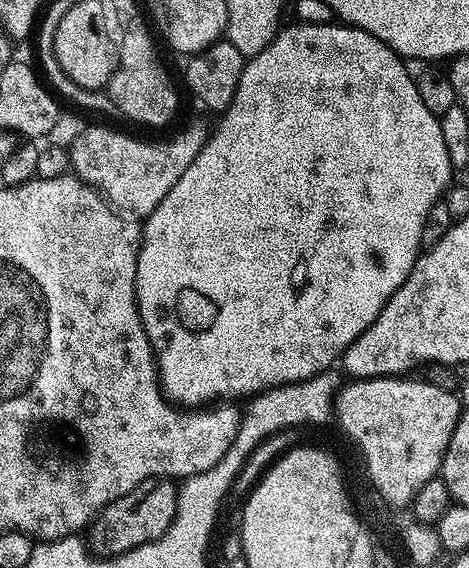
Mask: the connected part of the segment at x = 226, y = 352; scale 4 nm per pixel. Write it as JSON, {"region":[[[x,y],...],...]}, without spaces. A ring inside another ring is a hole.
{"region":[[[298,21],[295,24],[295,27],[283,26],[259,55],[245,60],[240,85],[226,110],[221,112],[218,127],[216,123],[196,161],[192,161],[192,165],[184,169],[184,177],[168,189],[168,197],[156,205],[154,212],[145,216],[141,228],[142,248],[138,251],[134,286],[138,316],[148,333],[150,348],[154,350],[159,384],[166,398],[175,405],[245,400],[273,387],[302,383],[321,371],[331,370],[341,360],[348,345],[352,345],[352,341],[356,341],[356,337],[380,317],[380,309],[384,309],[392,293],[404,285],[420,254],[426,215],[440,202],[452,183],[441,118],[420,101],[415,76],[412,71],[410,75],[402,56],[359,27],[339,25],[334,21]]]}

